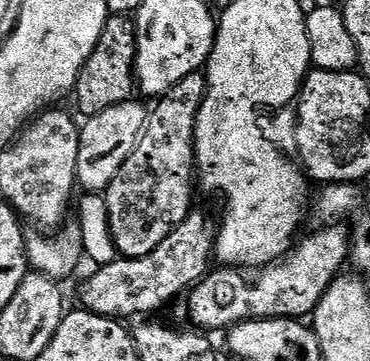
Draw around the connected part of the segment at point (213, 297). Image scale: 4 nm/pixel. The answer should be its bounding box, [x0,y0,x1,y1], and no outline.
[186,222,352,334]

